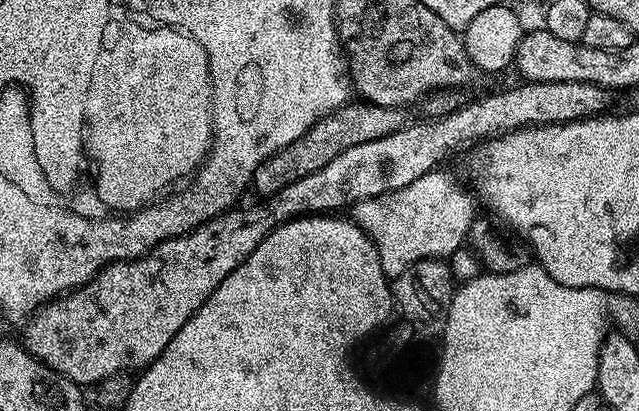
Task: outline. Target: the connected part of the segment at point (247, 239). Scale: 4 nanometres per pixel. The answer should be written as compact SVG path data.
M518 82L515 88L494 92L472 104L465 103L457 112L422 118L419 119L419 124L407 123L406 127L396 130L396 134L376 138L376 142L360 142L360 146L352 146L344 150L344 154L336 154L336 158L332 158L328 166L316 170L316 174L308 174L300 178L300 182L292 182L292 186L284 186L284 190L265 197L264 202L258 202L262 204L254 204L251 208L235 206L199 228L192 229L187 236L177 236L174 240L158 244L137 260L115 260L106 268L100 269L89 284L83 284L73 292L43 304L25 321L21 329L21 343L36 359L43 360L52 370L83 386L98 386L103 380L110 380L113 376L131 374L134 371L137 373L149 366L161 354L164 346L168 346L168 342L176 338L176 330L180 330L180 326L184 326L184 322L188 322L188 318L192 318L192 314L196 314L196 310L204 306L216 286L220 286L220 282L224 282L224 278L228 278L228 274L232 274L238 264L249 258L252 250L260 246L262 239L286 221L293 220L296 216L334 214L368 198L400 190L400 186L408 186L408 182L416 182L416 178L435 171L441 165L438 164L441 160L448 159L461 147L469 149L479 142L500 136L503 132L515 132L517 128L540 124L567 124L573 120L589 120L592 116L601 116L609 109L606 107L610 104L610 96L611 89L601 88L592 82Z

